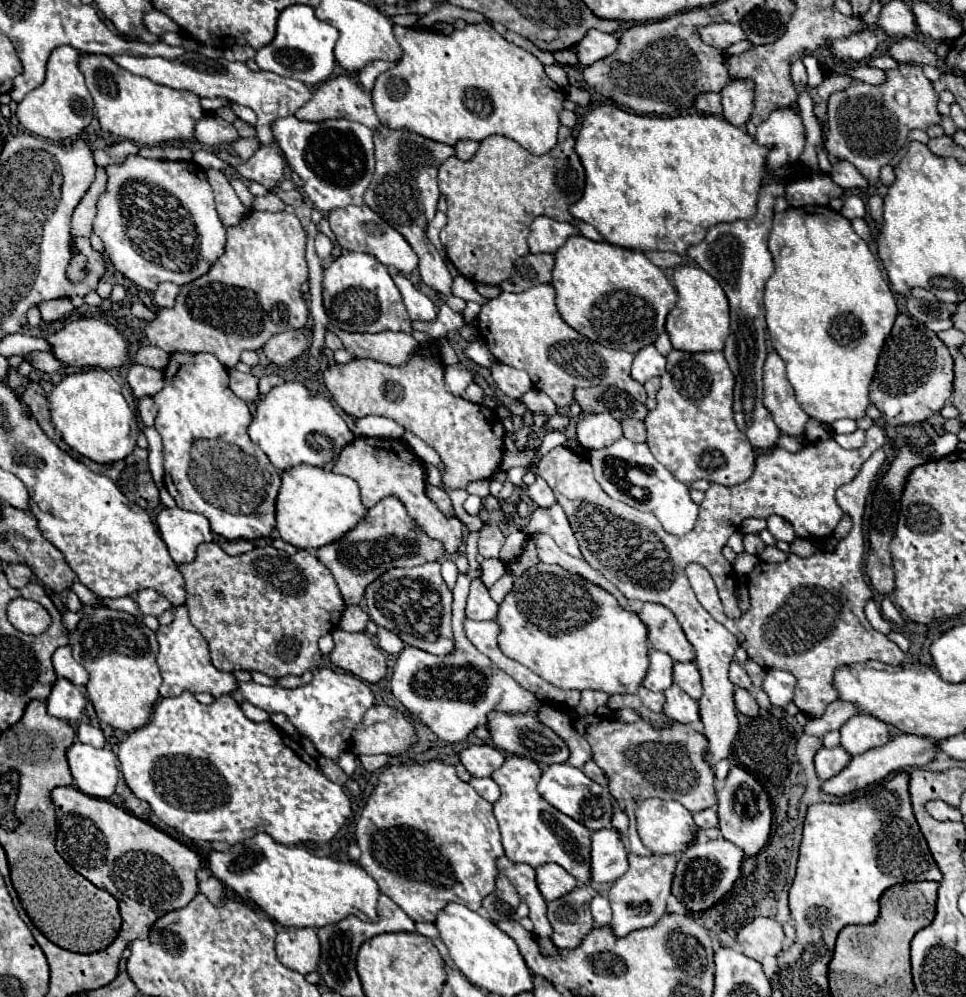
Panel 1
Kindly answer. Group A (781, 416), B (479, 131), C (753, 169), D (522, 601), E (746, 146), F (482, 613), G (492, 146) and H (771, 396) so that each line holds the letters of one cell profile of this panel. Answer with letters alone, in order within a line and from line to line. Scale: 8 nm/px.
A H
B
C E
D
F
G

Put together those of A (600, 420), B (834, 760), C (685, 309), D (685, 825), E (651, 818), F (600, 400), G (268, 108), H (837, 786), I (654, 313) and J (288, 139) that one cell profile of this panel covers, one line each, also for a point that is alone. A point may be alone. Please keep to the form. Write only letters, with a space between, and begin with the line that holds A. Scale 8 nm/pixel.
A
B
C
D E
F
G
H
I
J

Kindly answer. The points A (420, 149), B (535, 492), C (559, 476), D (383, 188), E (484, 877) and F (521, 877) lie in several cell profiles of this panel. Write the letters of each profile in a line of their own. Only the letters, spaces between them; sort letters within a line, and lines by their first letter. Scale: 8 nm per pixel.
A D
B
C
E
F

